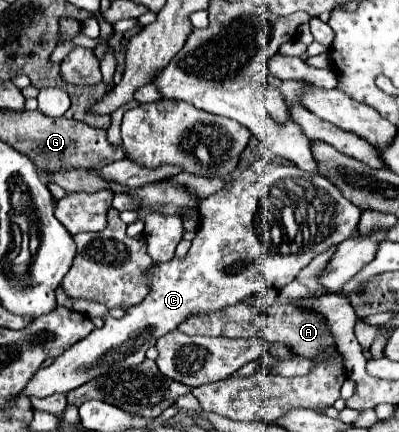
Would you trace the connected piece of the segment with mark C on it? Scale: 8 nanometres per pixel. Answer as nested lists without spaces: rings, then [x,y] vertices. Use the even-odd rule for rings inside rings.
[[[271,157],[255,161],[233,181],[229,191],[221,189],[201,201],[199,211],[201,227],[189,253],[183,259],[155,263],[143,273],[149,285],[147,297],[129,307],[121,319],[107,317],[101,329],[93,329],[49,367],[41,367],[19,391],[21,397],[69,393],[115,365],[139,365],[149,345],[155,345],[159,337],[175,331],[189,317],[219,311],[265,289],[281,291],[317,255],[353,237],[361,219],[361,209],[353,207],[329,179],[299,171],[295,165],[277,165]]]

